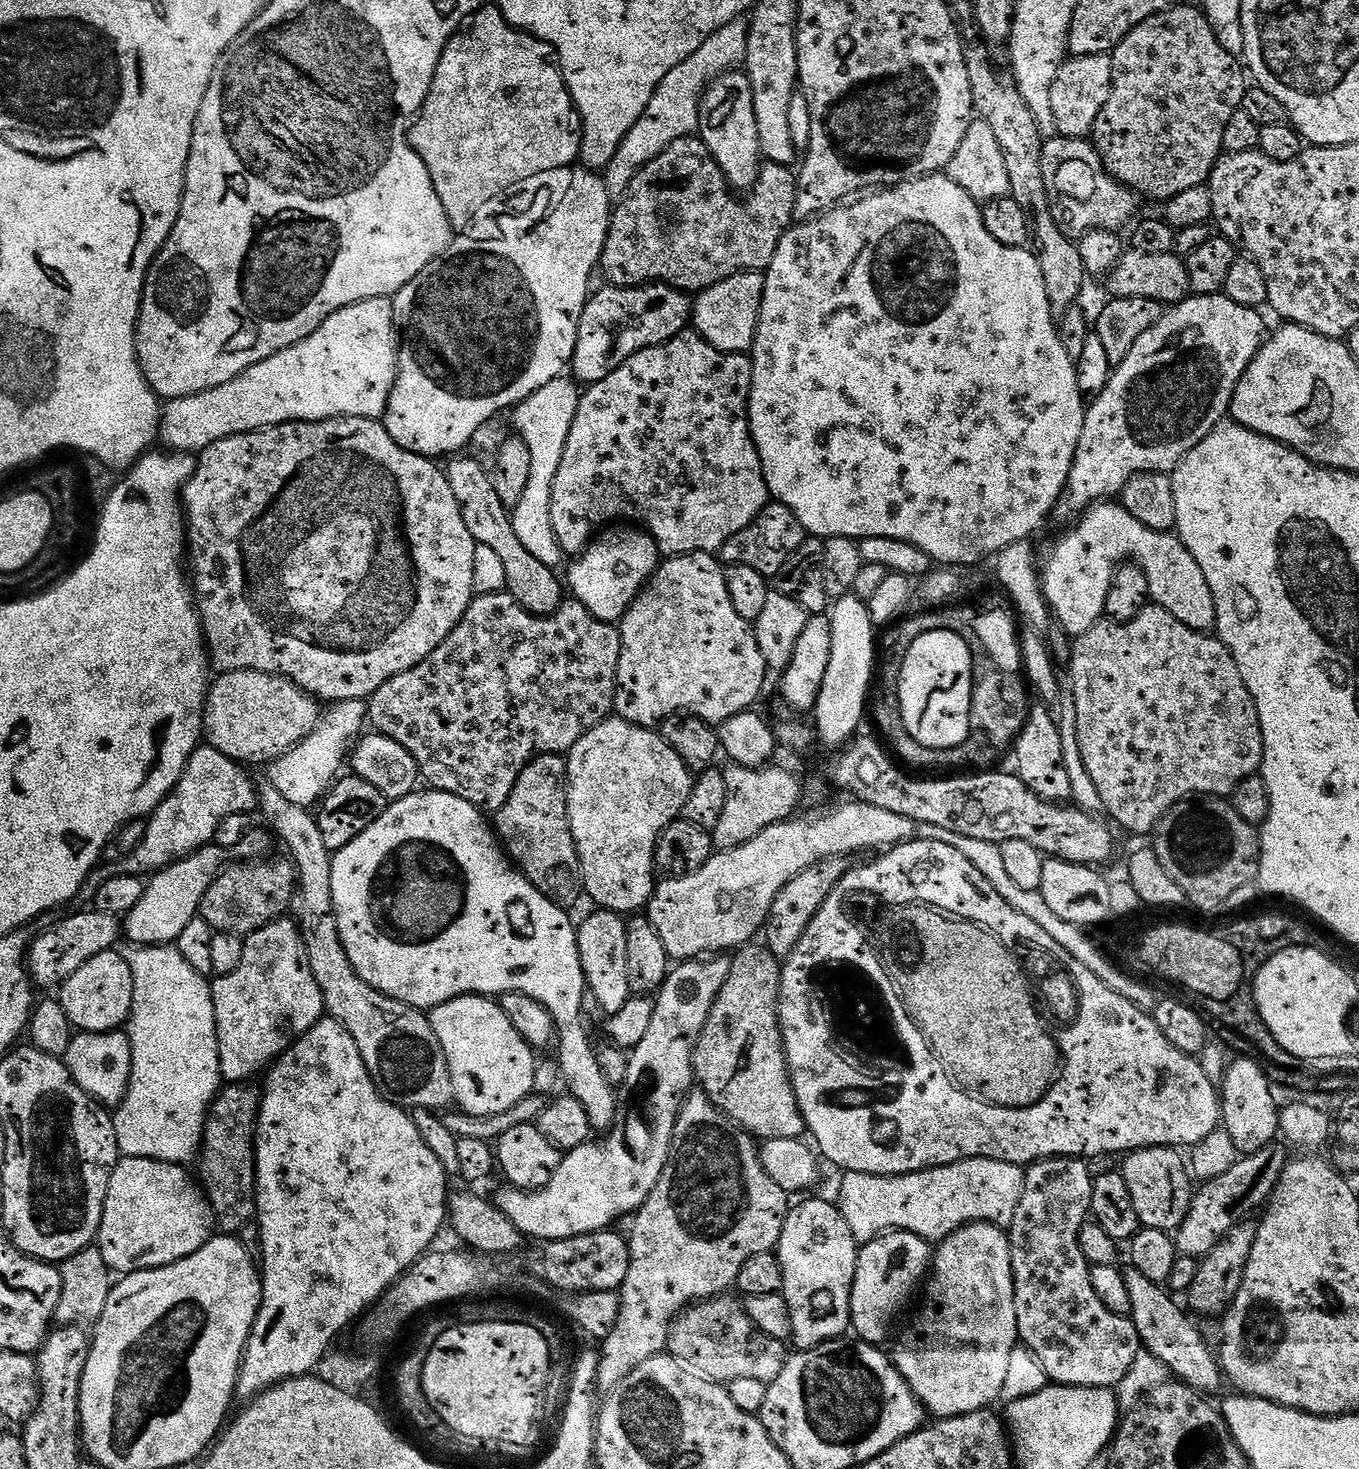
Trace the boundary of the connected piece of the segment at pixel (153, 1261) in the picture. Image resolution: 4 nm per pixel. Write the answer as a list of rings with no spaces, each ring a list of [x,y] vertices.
[[[120,1162],[113,1168],[98,1237],[98,1251],[109,1273],[147,1274],[157,1268],[168,1268],[202,1250],[208,1243],[210,1209],[204,1193],[193,1181],[192,1185],[176,1172],[179,1171],[155,1162]]]

